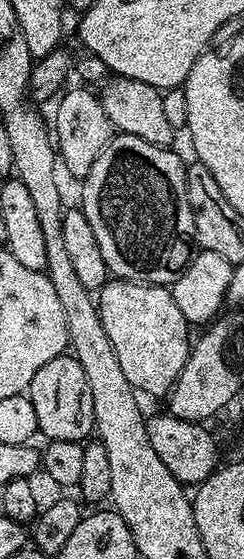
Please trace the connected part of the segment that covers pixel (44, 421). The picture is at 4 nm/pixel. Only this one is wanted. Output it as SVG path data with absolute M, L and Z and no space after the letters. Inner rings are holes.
M63 354L52 358L52 362L44 362L40 370L36 370L36 378L32 378L28 395L36 410L38 431L47 441L76 440L85 441L86 435L95 431L94 411L92 410L92 390L88 386L88 378L84 369L73 354Z

